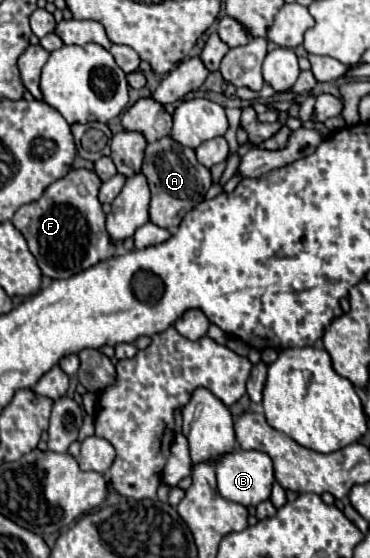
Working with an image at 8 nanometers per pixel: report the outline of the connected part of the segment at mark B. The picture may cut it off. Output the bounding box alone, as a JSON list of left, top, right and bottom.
[216,450,274,506]

